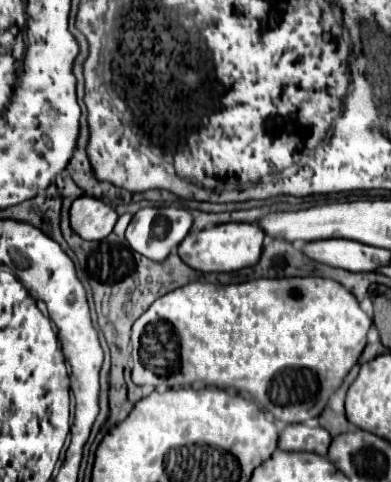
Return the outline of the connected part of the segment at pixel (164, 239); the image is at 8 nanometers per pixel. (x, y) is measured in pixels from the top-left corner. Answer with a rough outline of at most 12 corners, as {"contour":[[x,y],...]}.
{"contour":[[144,206],[128,224],[132,250],[162,262],[186,238],[186,208]]}

